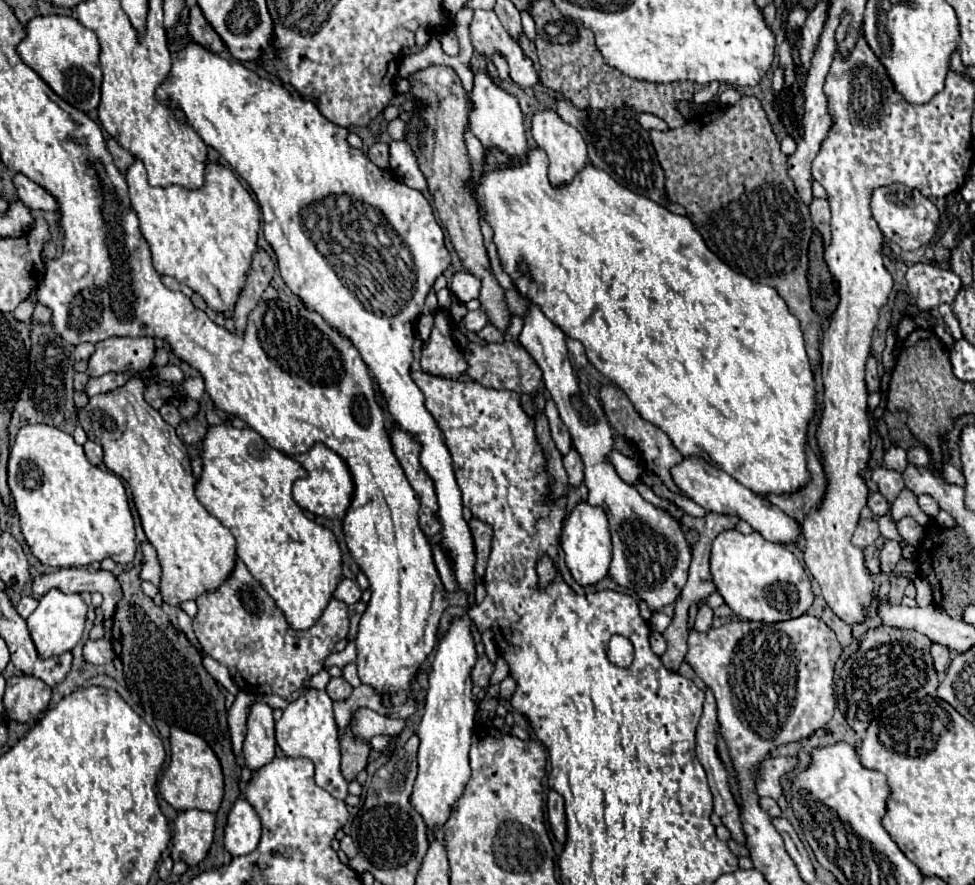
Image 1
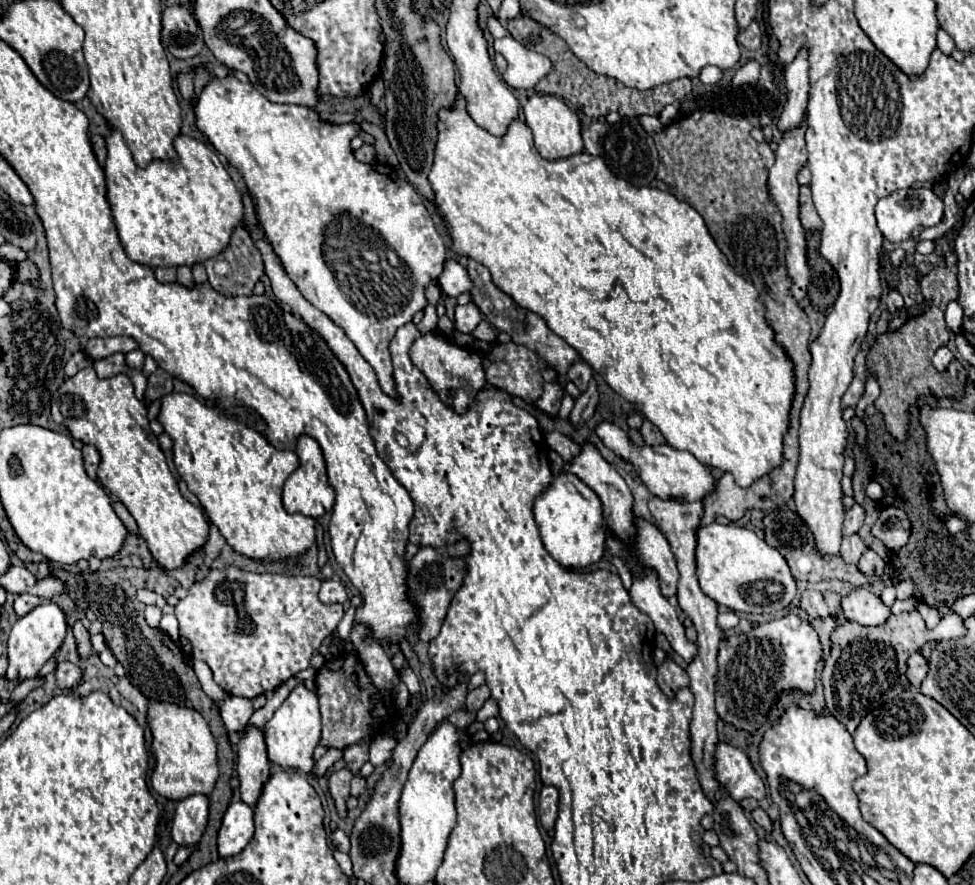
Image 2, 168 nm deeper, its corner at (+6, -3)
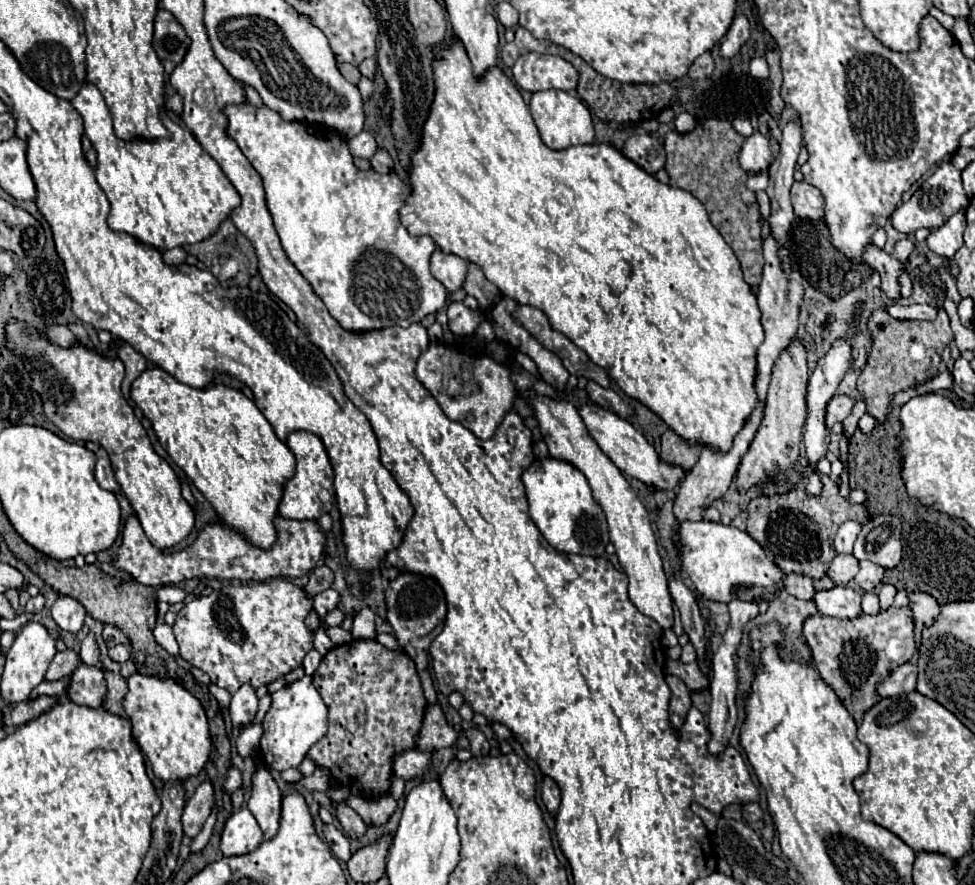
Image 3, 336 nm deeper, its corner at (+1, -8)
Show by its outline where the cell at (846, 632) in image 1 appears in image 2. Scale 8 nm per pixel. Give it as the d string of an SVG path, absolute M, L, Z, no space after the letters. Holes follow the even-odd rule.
M805 591L801 597L801 609L805 613L809 613L811 617L821 617L821 619L831 617L831 613L823 601L823 595L819 591Z

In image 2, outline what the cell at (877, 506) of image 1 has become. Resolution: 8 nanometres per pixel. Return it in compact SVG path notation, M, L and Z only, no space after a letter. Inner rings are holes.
M855 503L855 505L847 511L847 515L845 515L843 535L853 535L853 533L857 533L857 531L863 527L863 523L865 523L865 509Z

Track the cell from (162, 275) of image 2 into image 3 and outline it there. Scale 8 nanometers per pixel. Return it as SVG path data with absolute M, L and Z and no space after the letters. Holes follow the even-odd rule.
M174 248L174 250L166 250L164 252L164 262L170 264L170 266L180 266L184 260L186 260L186 250L182 248Z

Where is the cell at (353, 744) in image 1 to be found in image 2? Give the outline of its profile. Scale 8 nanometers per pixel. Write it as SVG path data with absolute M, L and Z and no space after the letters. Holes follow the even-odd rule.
M339 769L339 771L333 771L329 775L329 791L331 791L331 797L335 799L337 813L341 817L347 815L345 801L349 797L349 783L351 783L351 779L353 779L353 773L349 769Z

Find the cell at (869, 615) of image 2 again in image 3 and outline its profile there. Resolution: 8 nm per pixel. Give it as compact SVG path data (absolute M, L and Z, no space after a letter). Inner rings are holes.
M834 586L830 590L818 590L814 604L820 614L834 618L856 618L860 616L860 594L848 586Z

